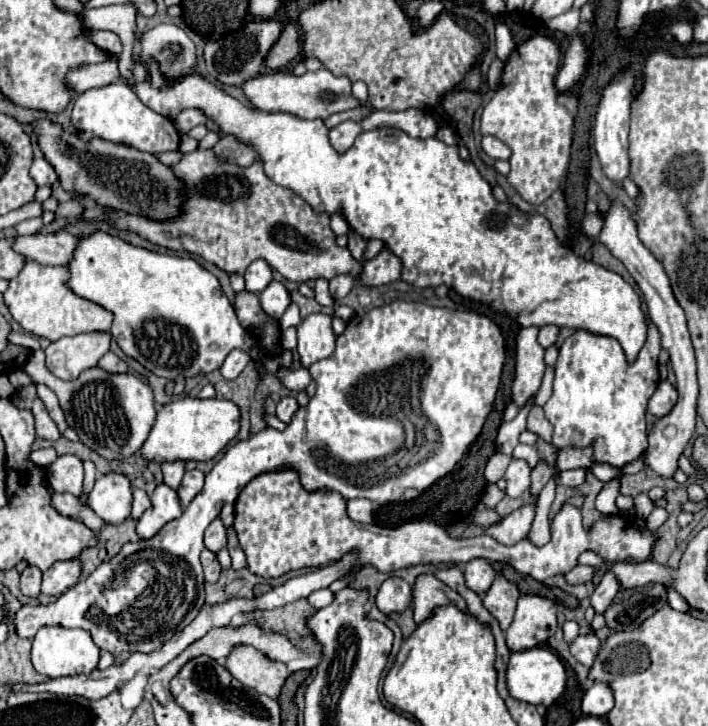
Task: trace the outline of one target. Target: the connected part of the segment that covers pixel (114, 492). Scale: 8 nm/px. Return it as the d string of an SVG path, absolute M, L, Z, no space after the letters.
M119 473L101 475L87 495L87 505L109 525L121 525L131 515L131 485Z

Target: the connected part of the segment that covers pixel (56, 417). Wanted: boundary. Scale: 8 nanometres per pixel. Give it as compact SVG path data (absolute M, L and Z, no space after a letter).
M37 385L37 397L45 403L47 413L51 415L51 419L57 423L59 431L63 433L63 431L67 429L67 423L65 423L65 415L63 415L63 411L61 411L61 407L59 407L57 395L55 395L49 387L45 387L45 385Z

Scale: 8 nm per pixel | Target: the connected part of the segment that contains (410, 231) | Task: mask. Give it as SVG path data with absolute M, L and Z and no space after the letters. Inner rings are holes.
M133 55L133 73L137 79L133 91L147 107L169 119L175 119L179 111L187 107L201 109L207 117L217 121L223 133L235 135L237 139L253 145L259 153L259 159L265 163L265 173L277 185L295 191L317 211L325 211L329 215L341 211L351 229L361 237L381 239L389 251L403 259L403 281L419 287L447 285L463 297L485 301L497 311L505 311L523 327L557 325L613 337L621 343L629 363L637 359L643 343L647 341L649 325L649 317L641 309L637 291L617 273L585 261L569 247L561 245L545 217L521 213L511 203L497 203L489 183L479 175L477 167L471 161L459 157L457 145L445 145L437 137L413 139L399 129L375 129L361 133L353 147L339 155L331 147L327 139L327 127L321 119L307 121L287 113L265 113L259 109L249 109L197 73L183 77L173 85L165 85L155 61L141 65L137 59L139 57ZM147 71L151 71L151 81L145 77Z

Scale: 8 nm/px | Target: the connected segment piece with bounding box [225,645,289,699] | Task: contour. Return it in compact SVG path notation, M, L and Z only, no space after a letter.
M247 645L235 647L233 653L227 657L225 667L245 687L251 687L271 699L277 699L281 695L281 687L289 677L287 665L275 663Z

